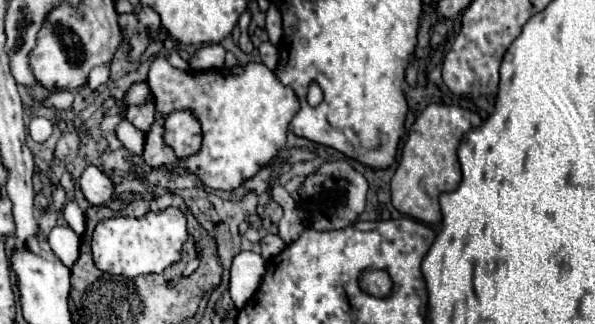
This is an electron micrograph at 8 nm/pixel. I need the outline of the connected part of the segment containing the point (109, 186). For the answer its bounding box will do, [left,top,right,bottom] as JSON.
[79,166,115,206]

